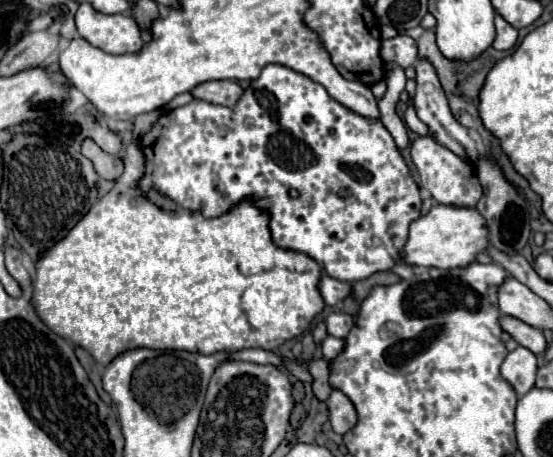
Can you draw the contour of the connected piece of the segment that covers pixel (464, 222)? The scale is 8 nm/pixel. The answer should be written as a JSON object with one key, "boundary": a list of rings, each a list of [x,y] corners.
{"boundary":[[[433,206],[429,214],[419,216],[409,224],[409,236],[405,246],[401,248],[399,262],[407,266],[433,266],[433,268],[459,268],[475,262],[475,256],[487,248],[487,228],[483,228],[483,216],[475,208],[453,208],[453,206]]]}

